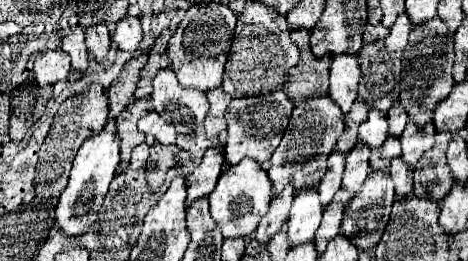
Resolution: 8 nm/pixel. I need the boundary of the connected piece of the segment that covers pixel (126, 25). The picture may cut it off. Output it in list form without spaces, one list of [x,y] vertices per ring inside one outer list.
[[[124,16],[116,24],[116,34],[112,38],[120,50],[136,52],[138,44],[142,40],[142,28],[140,28],[140,18],[138,16]]]

